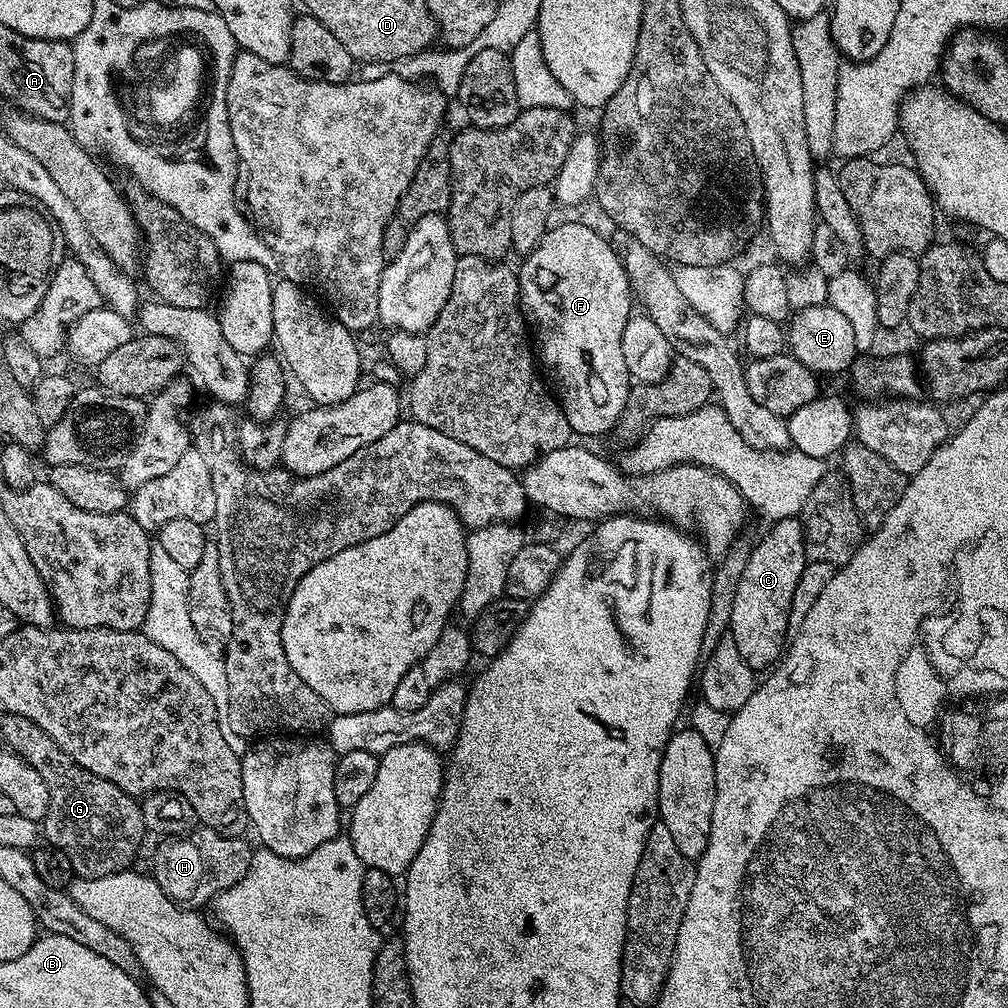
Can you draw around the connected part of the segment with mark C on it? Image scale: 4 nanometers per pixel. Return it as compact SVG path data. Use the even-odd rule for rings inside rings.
M799 519L778 520L759 541L755 541L750 562L738 591L734 593L734 610L730 614L728 631L738 646L738 654L746 658L753 670L768 670L783 657L790 640L787 619L790 618L794 588L806 563L804 526Z

